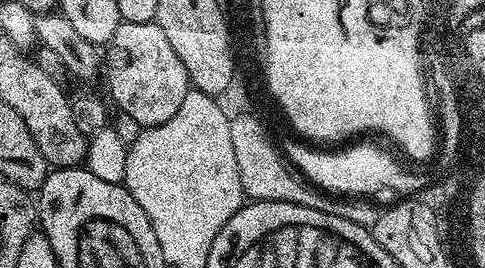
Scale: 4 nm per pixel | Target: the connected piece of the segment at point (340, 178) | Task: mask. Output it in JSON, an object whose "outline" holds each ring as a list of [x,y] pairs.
{"outline":[[[287,136],[281,142],[283,155],[296,171],[312,185],[326,193],[339,196],[371,196],[379,192],[390,182],[408,182],[407,174],[399,174],[399,162],[387,154],[375,154],[373,147],[367,144],[351,146],[345,150],[330,152],[314,150],[303,145],[293,136]]]}

